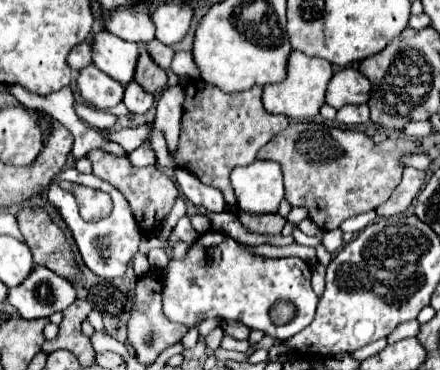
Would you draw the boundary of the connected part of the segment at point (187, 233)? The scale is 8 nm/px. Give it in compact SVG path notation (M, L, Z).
M183 216L177 223L169 237L169 247L165 248L166 254L171 258L171 246L177 242L183 241L186 243L193 243L198 238L198 233L193 229L190 216Z

